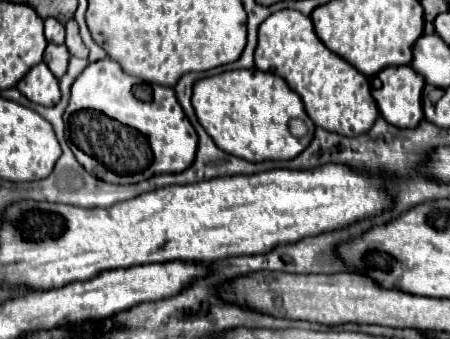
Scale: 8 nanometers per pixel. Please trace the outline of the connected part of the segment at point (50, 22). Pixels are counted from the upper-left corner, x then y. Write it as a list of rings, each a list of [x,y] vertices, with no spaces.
[[[47,18],[45,20],[45,38],[47,38],[47,42],[63,44],[63,40],[65,40],[63,24],[59,24],[55,18]]]

